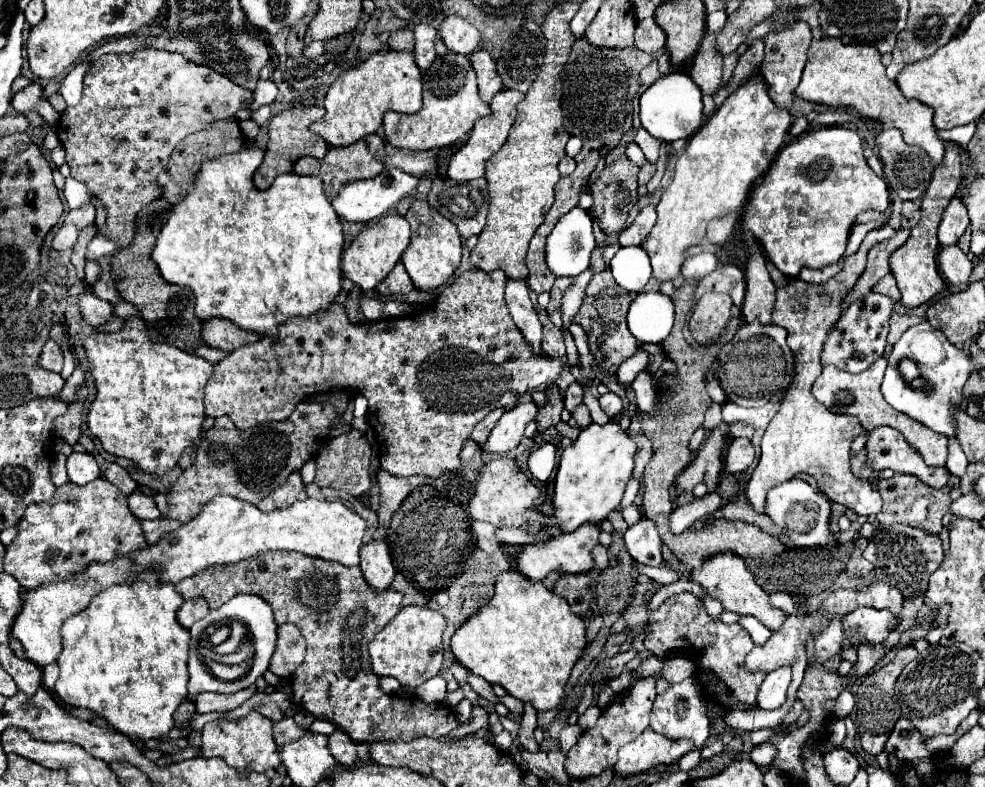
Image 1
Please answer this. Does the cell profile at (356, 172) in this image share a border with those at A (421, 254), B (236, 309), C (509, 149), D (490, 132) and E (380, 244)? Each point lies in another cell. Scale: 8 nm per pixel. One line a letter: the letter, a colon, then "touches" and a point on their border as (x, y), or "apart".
A: apart
B: touches (313, 176)
C: apart
D: apart
E: apart

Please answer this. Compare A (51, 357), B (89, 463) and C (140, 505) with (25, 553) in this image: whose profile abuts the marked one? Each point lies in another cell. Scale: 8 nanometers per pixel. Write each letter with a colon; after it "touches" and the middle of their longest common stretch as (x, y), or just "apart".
A: apart
B: touches (84, 484)
C: touches (130, 510)

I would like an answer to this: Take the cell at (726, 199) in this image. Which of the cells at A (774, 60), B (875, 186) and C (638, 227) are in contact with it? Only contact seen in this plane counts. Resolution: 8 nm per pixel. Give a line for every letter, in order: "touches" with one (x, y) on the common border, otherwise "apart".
A: touches (769, 94)
B: touches (760, 177)
C: touches (651, 227)

